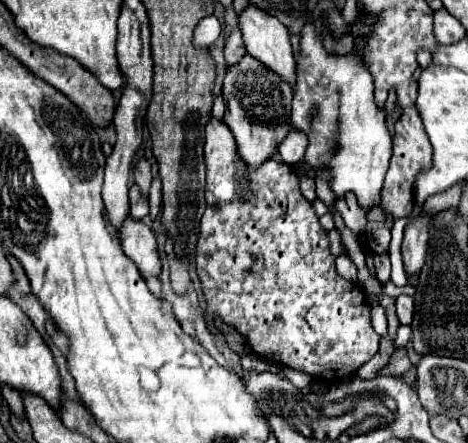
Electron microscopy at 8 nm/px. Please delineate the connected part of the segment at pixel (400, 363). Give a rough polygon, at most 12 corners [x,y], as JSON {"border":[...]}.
{"border":[[396,350],[378,376],[404,374],[412,368],[406,350]]}

